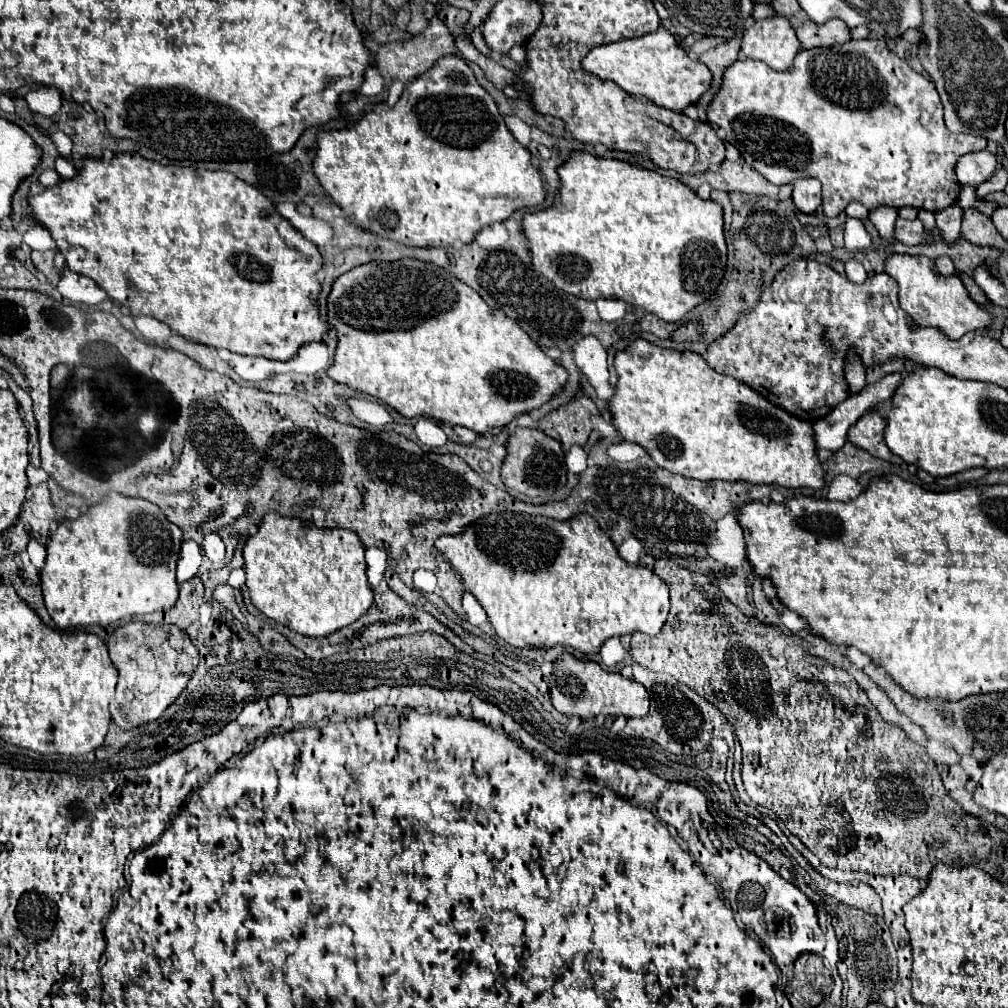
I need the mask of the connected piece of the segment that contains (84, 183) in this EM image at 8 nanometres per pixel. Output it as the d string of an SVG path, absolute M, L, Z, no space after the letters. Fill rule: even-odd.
M124 152L124 154L116 154L112 162L86 158L76 178L62 180L58 186L46 188L38 196L30 196L28 202L32 206L32 218L48 226L58 246L58 252L66 260L66 266L78 274L90 276L92 280L96 280L96 284L114 302L130 308L132 316L140 316L140 314L152 316L164 322L170 330L182 334L184 338L192 338L206 346L226 348L236 354L262 356L262 358L280 360L280 362L288 362L300 350L300 346L310 344L310 342L320 342L322 334L328 332L328 324L320 320L320 312L318 312L318 296L322 288L320 288L316 274L324 264L320 248L312 244L310 240L306 240L286 218L282 218L270 198L266 198L260 190L242 182L230 172L224 172L224 170L208 172L208 170L194 170L194 168L160 166L158 162L146 160L134 152Z

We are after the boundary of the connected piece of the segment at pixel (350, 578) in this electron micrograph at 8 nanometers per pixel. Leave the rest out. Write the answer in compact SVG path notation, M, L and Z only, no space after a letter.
M268 512L260 522L258 532L254 536L248 536L244 542L244 570L250 600L264 616L296 630L298 634L328 636L356 622L372 606L374 594L366 578L364 550L364 544L352 530L318 528L314 522Z

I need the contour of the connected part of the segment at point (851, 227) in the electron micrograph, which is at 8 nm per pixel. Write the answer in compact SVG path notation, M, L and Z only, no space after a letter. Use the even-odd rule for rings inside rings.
M849 216L845 221L844 241L846 249L849 250L878 251L883 247L880 241L871 241L871 235L860 220Z

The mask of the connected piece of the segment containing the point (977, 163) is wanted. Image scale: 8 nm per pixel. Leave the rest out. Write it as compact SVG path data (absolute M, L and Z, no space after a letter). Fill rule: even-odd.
M990 150L970 152L968 158L960 158L956 164L956 176L966 186L980 186L996 170L996 154Z

